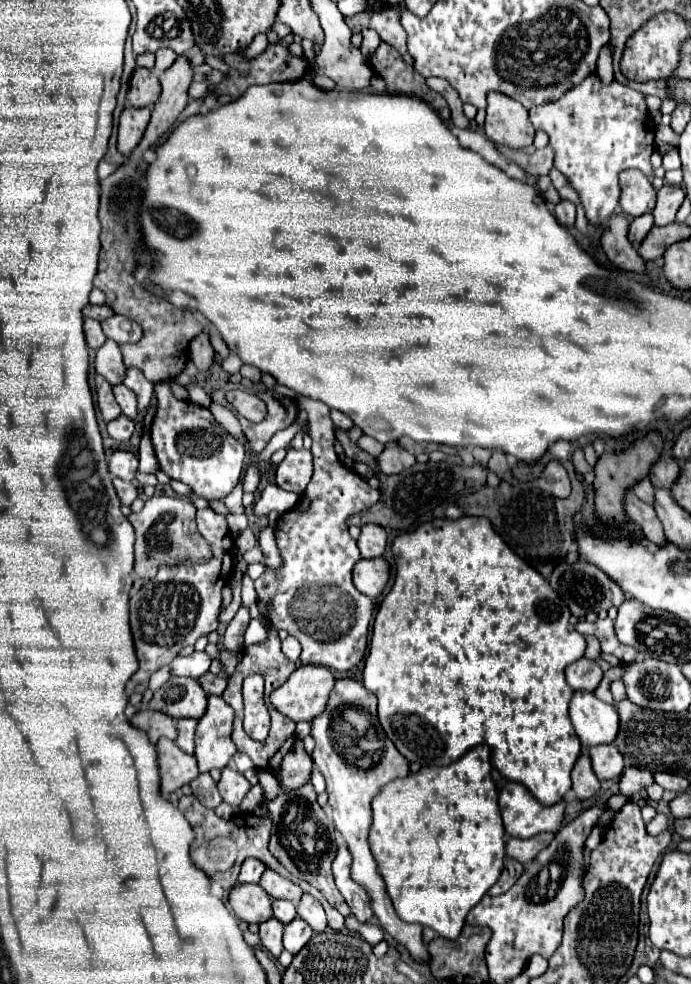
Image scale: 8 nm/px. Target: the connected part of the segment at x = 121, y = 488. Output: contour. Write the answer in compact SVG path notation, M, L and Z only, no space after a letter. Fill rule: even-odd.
M114 478L114 480L112 480L112 484L114 484L116 494L118 494L118 498L120 498L120 502L122 502L122 504L130 506L130 504L136 500L138 490L136 490L136 486L134 486L132 482L124 482L124 480Z

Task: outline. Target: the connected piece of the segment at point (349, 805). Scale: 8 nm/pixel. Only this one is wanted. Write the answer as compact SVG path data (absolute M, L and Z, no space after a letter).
M350 678L336 680L336 686L330 692L330 700L326 704L326 710L312 720L312 738L316 740L314 752L310 754L312 762L326 778L326 792L328 792L328 804L330 804L332 816L334 816L334 826L342 834L342 838L346 840L346 844L348 844L348 848L352 852L352 858L354 858L352 878L356 882L360 882L368 890L368 896L372 900L372 910L374 910L376 918L380 920L382 930L386 934L394 936L400 946L408 948L408 952L414 958L426 962L428 960L428 952L426 952L426 946L422 942L422 926L408 924L408 922L400 920L396 916L396 912L392 910L392 902L388 902L388 894L384 890L384 880L382 880L382 876L378 872L378 864L376 864L376 860L374 860L374 856L370 852L370 844L368 844L368 830L370 830L370 824L372 824L372 806L370 806L370 802L376 796L376 792L380 790L380 786L388 784L392 778L400 778L400 776L409 774L409 762L389 740L385 741L385 752L380 762L376 763L374 767L364 770L350 762L346 762L342 758L342 754L336 752L336 748L334 748L330 736L328 736L328 726L332 722L332 714L340 704L376 704L376 696L370 694L356 680L350 680Z

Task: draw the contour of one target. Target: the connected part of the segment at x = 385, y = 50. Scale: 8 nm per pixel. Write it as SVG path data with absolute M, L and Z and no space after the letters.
M382 42L376 48L376 52L370 56L372 58L368 58L368 62L370 62L374 74L386 82L386 90L390 94L418 96L424 102L428 102L428 106L432 106L444 122L450 120L450 108L444 102L444 98L440 94L436 94L434 90L430 90L426 86L426 80L414 70L414 66L406 64L402 60L402 56L390 44Z

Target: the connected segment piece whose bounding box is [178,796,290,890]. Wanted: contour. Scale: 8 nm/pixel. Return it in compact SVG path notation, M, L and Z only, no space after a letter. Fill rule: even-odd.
M182 796L178 800L178 810L190 822L190 826L194 828L194 834L196 834L196 838L190 846L190 858L192 858L194 866L204 870L208 874L208 878L220 882L220 886L224 890L230 890L232 886L236 886L236 876L238 876L240 864L246 858L260 858L266 864L266 868L270 868L270 870L274 870L274 872L278 872L290 880L290 872L268 850L268 840L270 840L270 832L272 832L272 820L270 818L258 818L254 814L240 814L240 824L238 824L238 818L232 818L226 822L224 818L218 818L214 814L214 810L204 808L196 796ZM222 844L232 844L232 850L230 850L232 858L230 860L234 860L234 862L226 872L222 872L222 854L226 856L228 852L224 852Z

